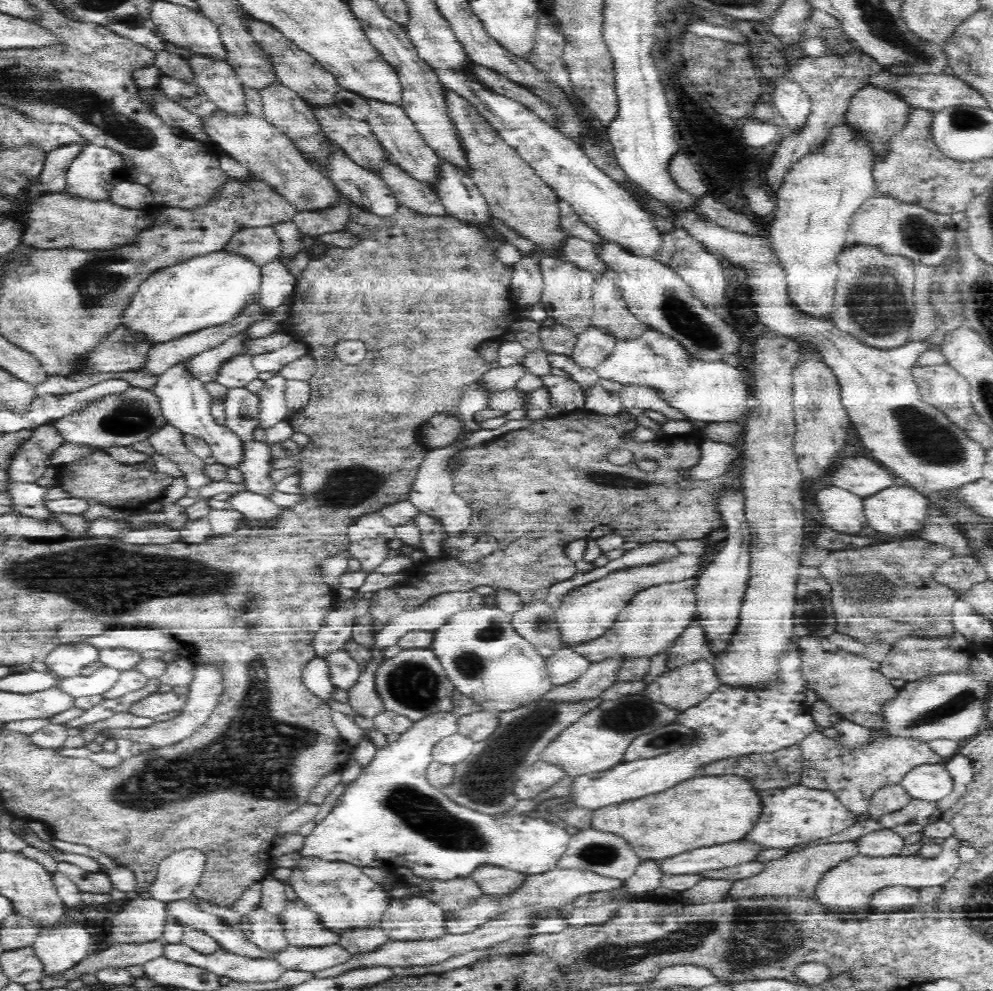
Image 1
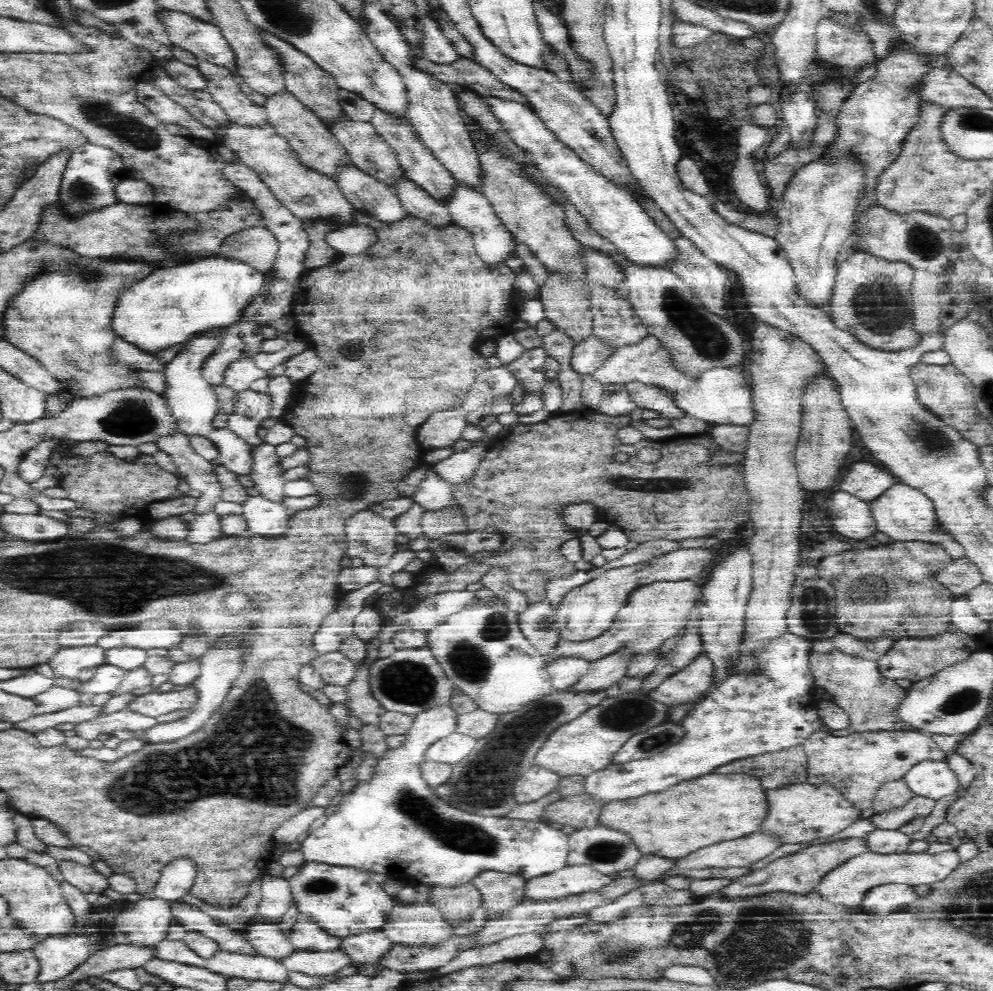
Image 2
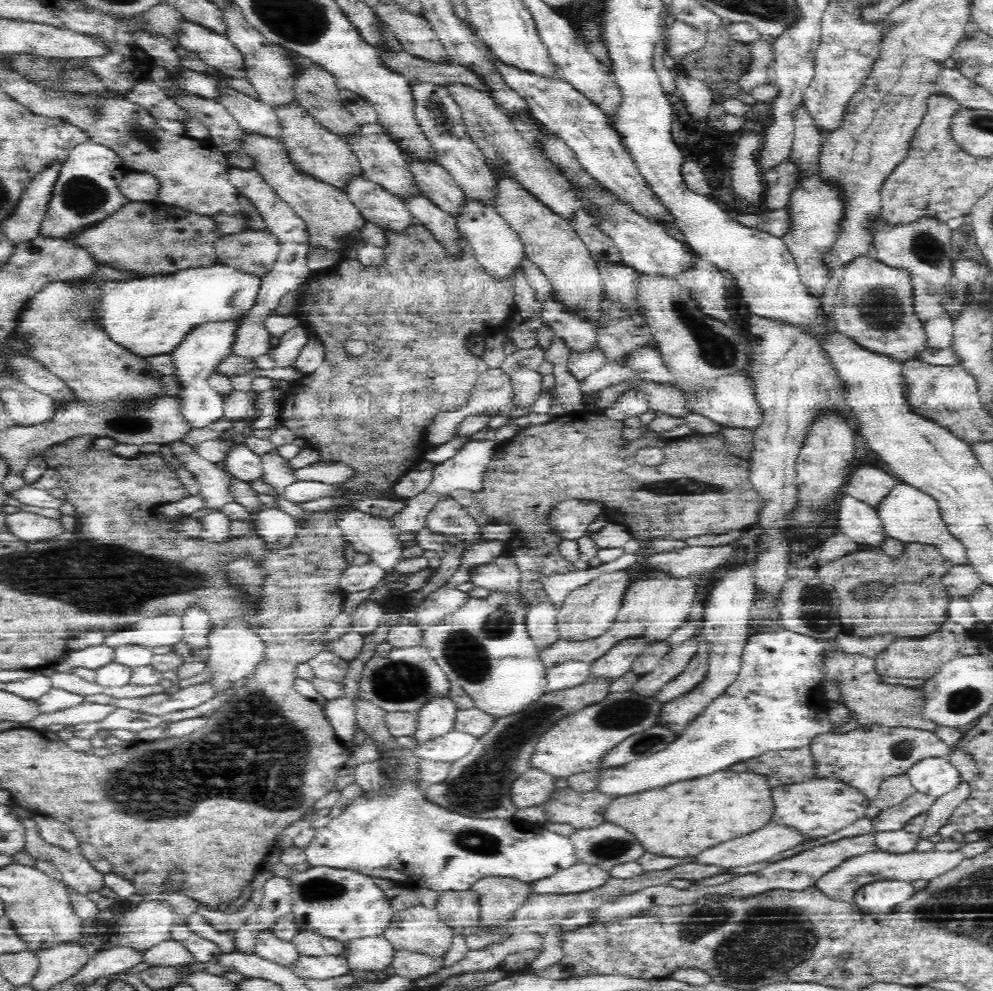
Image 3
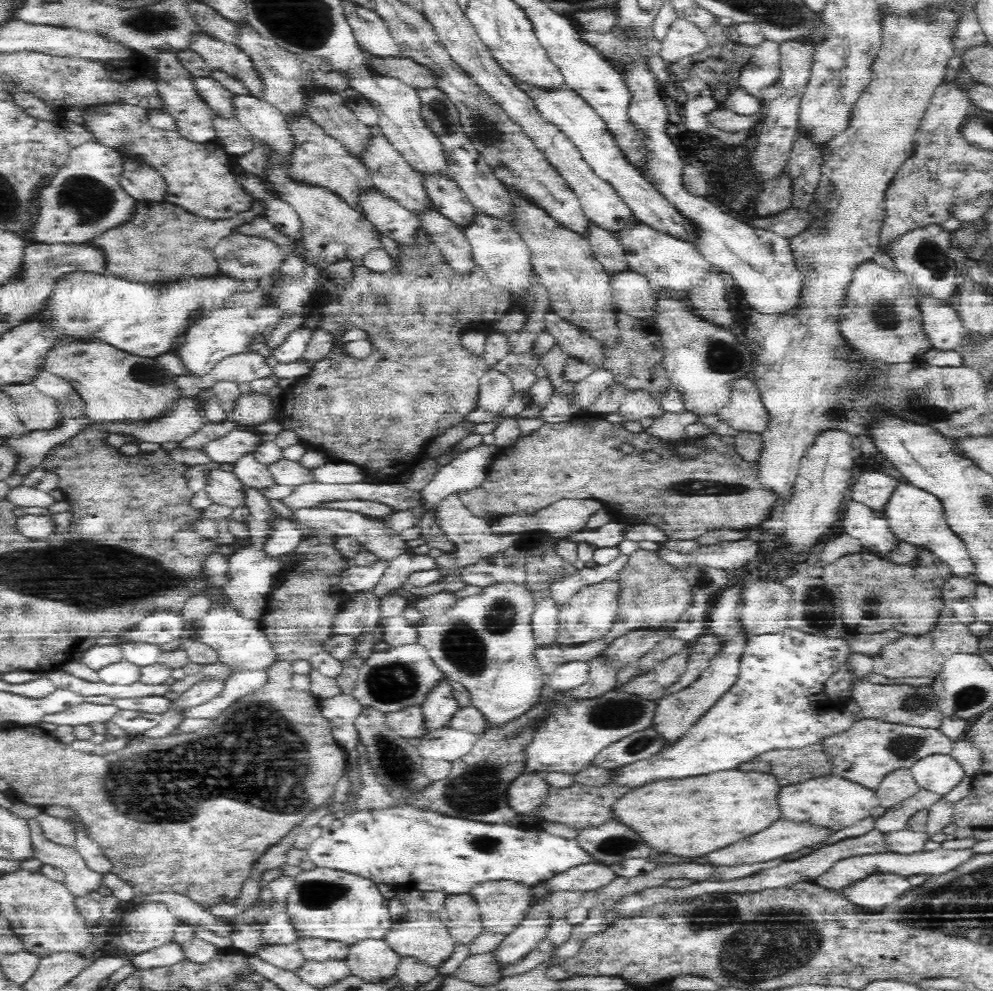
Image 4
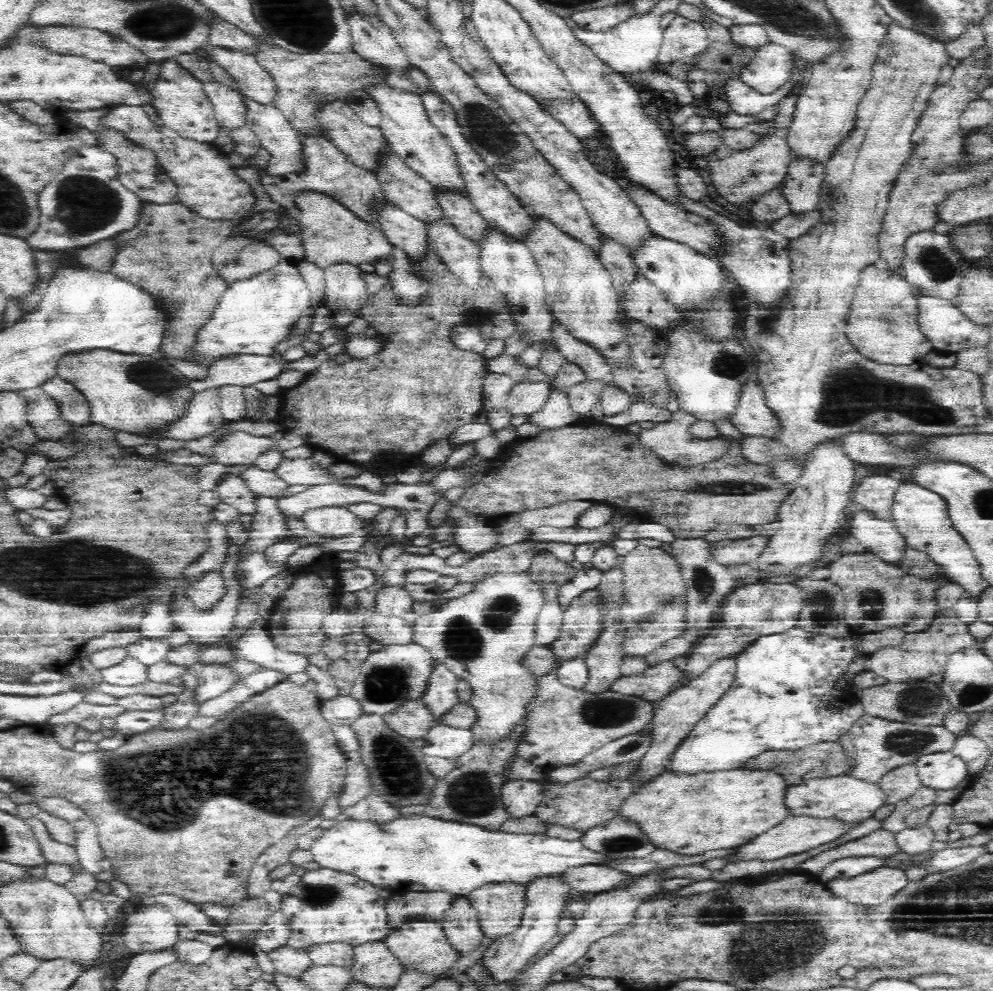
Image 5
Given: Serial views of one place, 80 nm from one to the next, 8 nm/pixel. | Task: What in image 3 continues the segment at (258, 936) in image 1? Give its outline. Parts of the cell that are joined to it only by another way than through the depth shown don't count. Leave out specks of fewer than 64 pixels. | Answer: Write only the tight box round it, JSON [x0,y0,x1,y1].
[254,929,301,967]

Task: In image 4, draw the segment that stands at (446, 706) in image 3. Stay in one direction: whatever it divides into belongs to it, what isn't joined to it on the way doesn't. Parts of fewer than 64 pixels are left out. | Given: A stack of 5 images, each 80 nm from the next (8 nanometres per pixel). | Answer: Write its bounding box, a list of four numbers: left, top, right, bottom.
[421,672,460,731]

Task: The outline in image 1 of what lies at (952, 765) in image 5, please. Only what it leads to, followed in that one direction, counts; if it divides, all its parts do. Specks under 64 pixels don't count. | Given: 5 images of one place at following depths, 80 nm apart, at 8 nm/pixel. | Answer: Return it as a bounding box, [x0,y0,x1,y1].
[901,763,955,801]

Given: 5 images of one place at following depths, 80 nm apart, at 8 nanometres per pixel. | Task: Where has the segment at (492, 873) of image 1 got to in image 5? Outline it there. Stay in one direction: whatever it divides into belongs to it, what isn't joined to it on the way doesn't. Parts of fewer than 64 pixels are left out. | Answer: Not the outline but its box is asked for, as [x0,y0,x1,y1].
[464,883,525,938]

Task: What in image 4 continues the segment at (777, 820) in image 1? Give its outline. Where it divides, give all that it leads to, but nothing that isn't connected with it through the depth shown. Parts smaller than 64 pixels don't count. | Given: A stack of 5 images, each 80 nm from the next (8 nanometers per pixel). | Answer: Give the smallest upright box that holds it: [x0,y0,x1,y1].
[780,775,881,831]

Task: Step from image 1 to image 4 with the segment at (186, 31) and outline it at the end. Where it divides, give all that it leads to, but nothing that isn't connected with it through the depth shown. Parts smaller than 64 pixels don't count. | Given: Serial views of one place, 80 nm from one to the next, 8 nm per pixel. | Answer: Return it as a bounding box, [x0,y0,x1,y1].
[191,35,266,100]

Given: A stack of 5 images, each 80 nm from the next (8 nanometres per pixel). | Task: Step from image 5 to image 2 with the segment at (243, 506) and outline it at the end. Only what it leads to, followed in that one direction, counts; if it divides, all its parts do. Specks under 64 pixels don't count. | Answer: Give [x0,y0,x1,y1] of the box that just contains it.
[157,433,223,513]

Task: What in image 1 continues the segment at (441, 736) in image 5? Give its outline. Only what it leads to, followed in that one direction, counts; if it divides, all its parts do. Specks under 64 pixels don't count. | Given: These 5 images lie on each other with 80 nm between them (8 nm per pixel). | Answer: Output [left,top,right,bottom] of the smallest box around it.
[431,732,477,766]

